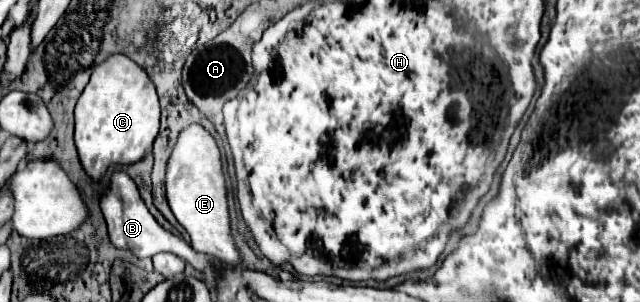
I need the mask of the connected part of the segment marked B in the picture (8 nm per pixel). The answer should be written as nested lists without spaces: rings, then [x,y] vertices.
[[[115,171],[111,175],[111,181],[109,181],[109,187],[105,189],[103,197],[101,197],[101,211],[105,215],[105,221],[107,221],[107,227],[109,227],[109,237],[113,241],[115,247],[119,249],[129,249],[133,251],[137,257],[153,257],[161,251],[171,251],[175,253],[177,257],[189,261],[195,269],[199,271],[209,271],[215,263],[205,257],[205,255],[199,255],[191,249],[191,245],[187,245],[181,237],[175,237],[173,233],[165,231],[157,221],[155,217],[149,213],[149,209],[145,207],[139,191],[137,191],[137,185],[135,181],[125,173],[125,171]]]

